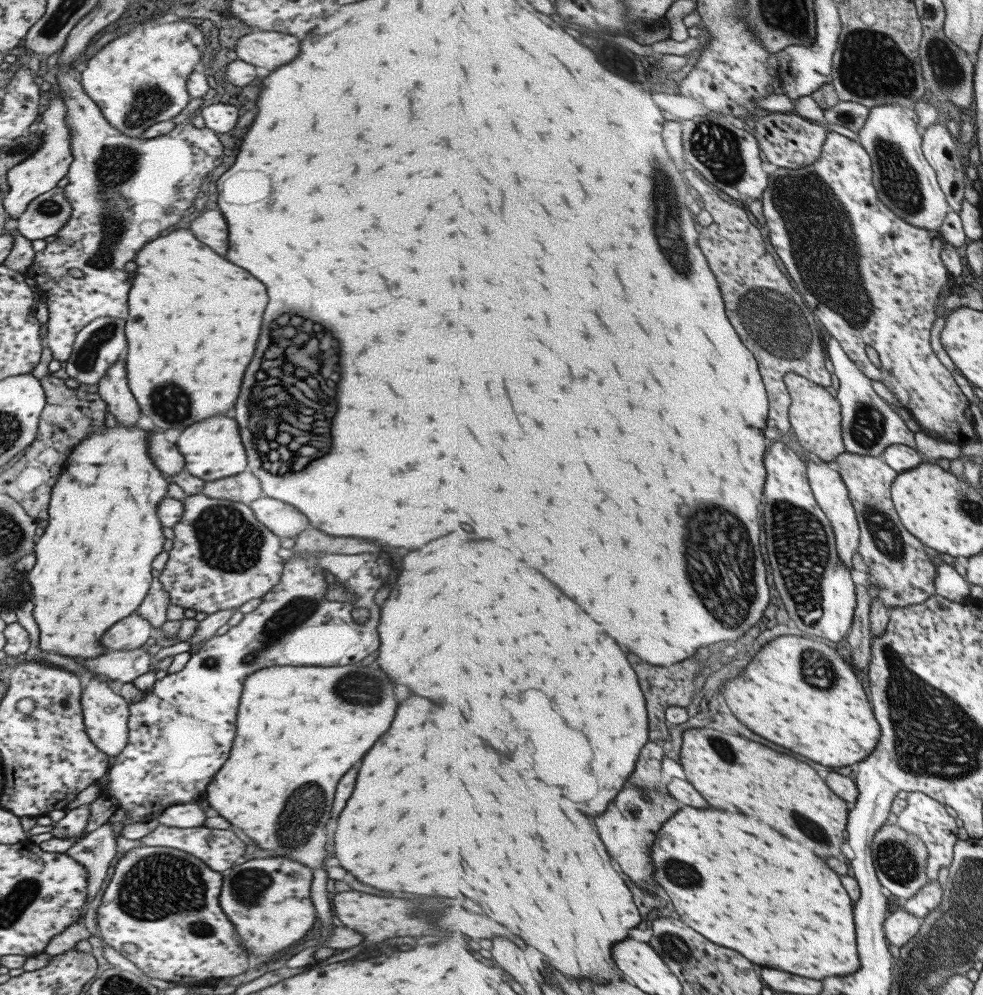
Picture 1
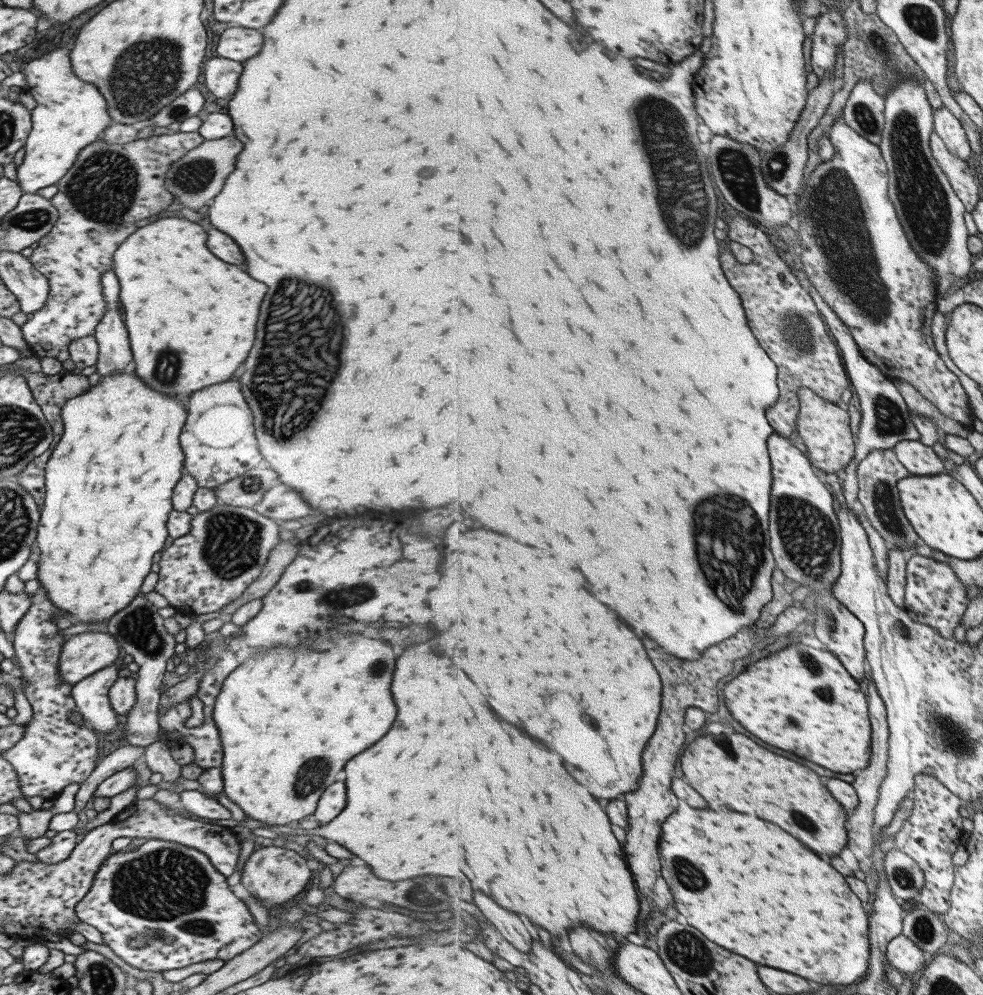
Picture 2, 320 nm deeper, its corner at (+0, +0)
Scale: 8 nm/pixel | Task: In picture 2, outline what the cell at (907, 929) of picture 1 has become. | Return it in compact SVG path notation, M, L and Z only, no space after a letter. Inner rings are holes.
M903 933L889 943L889 963L904 974L911 975L923 970L930 959L914 940Z

